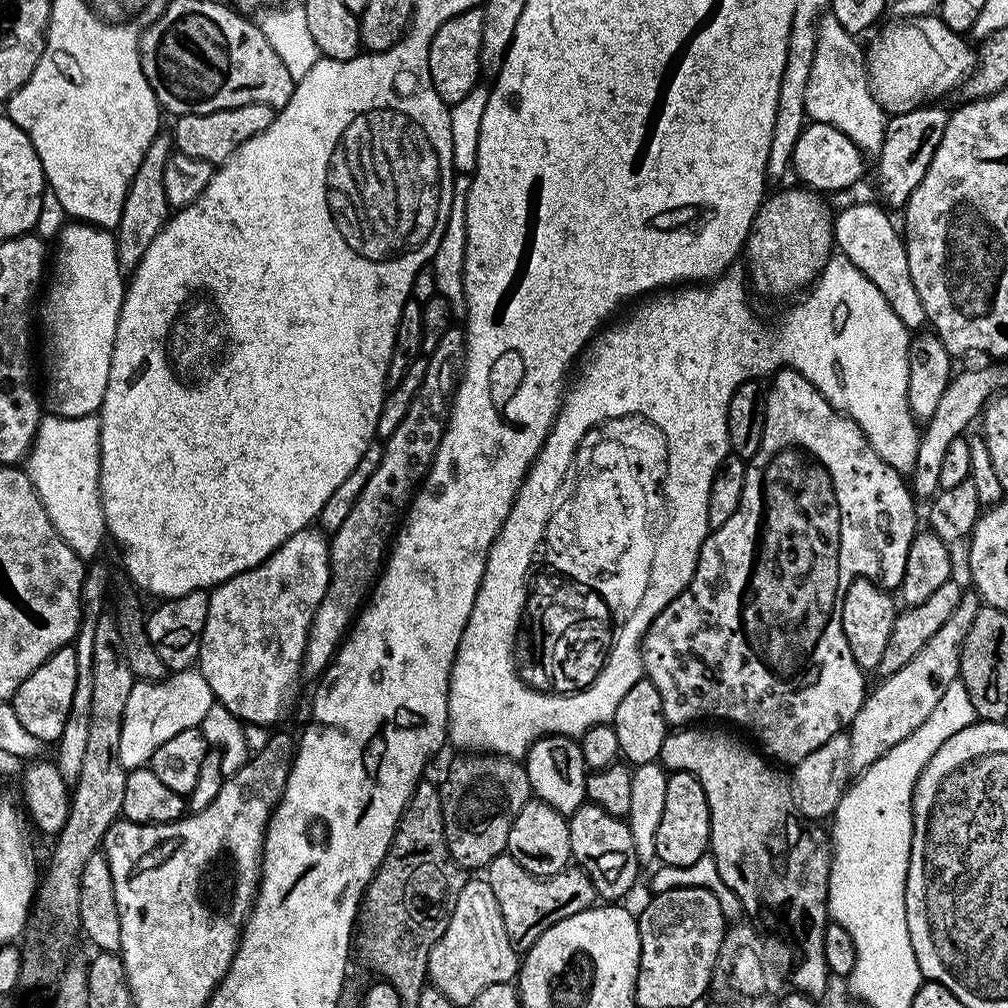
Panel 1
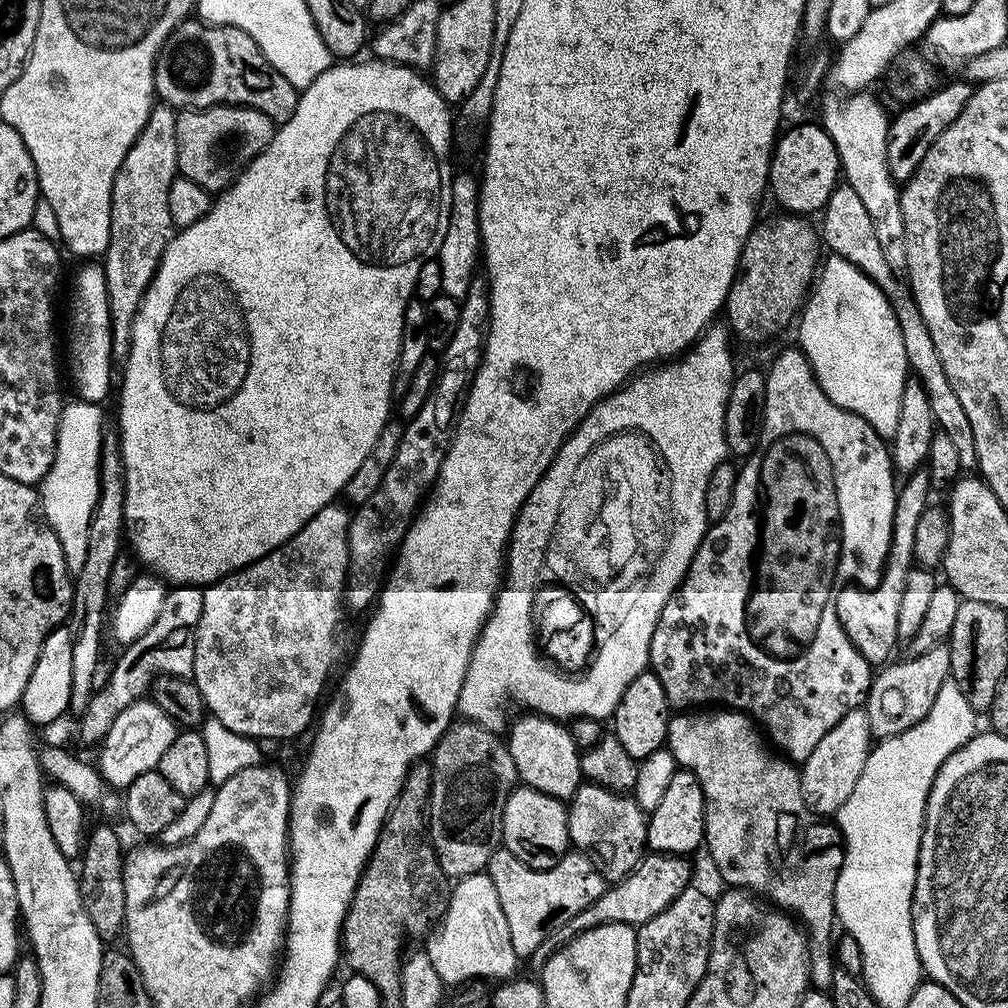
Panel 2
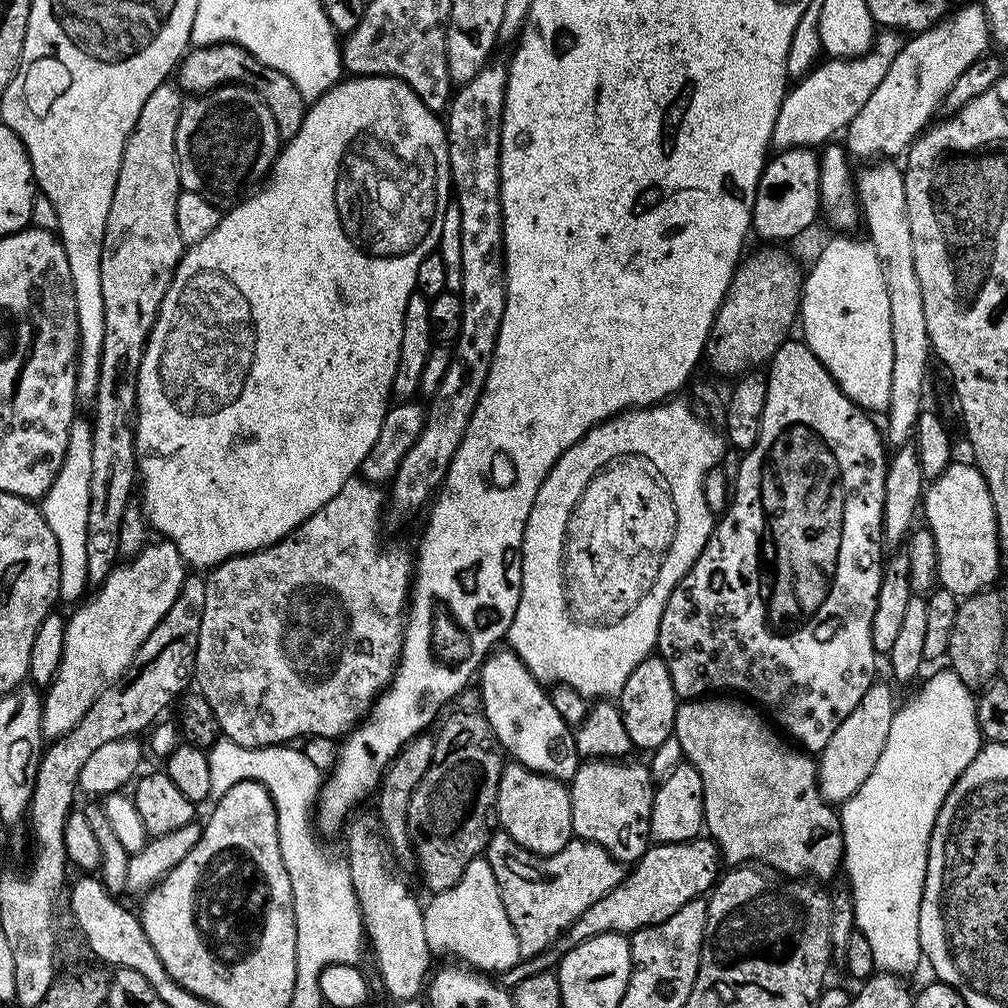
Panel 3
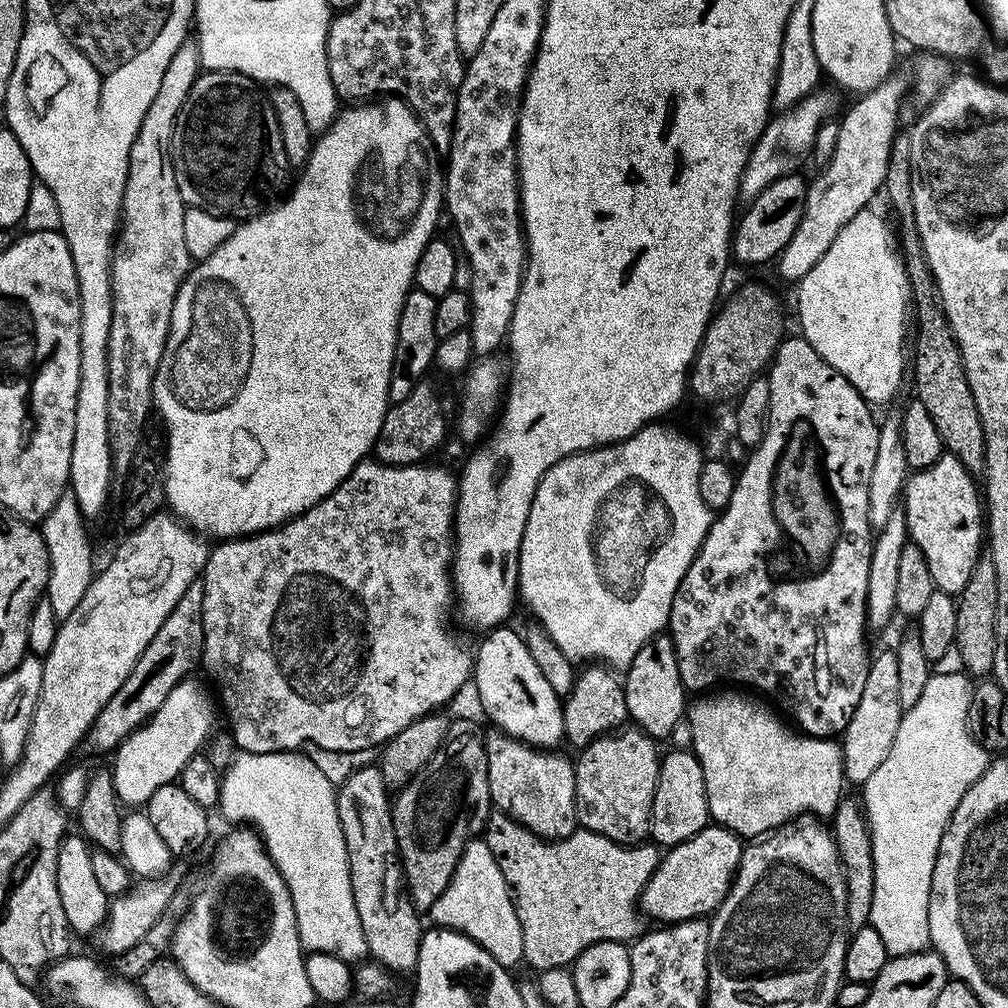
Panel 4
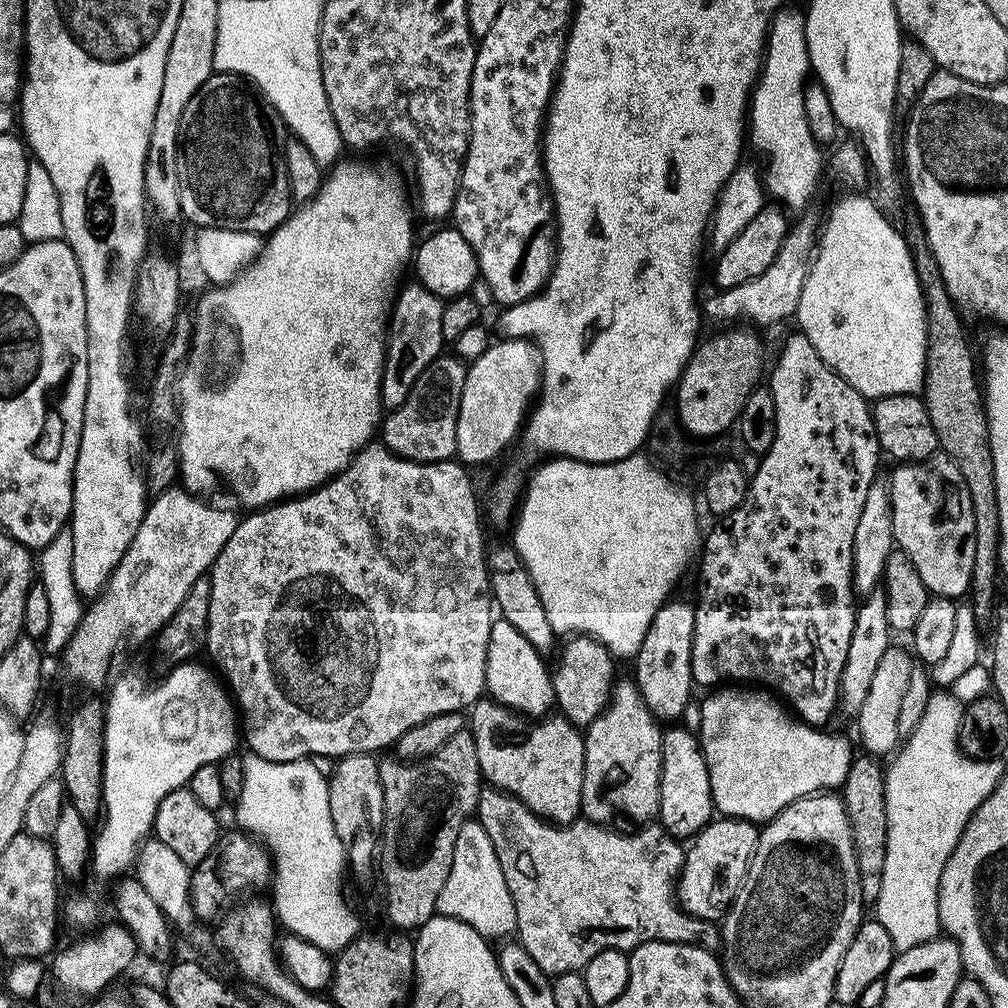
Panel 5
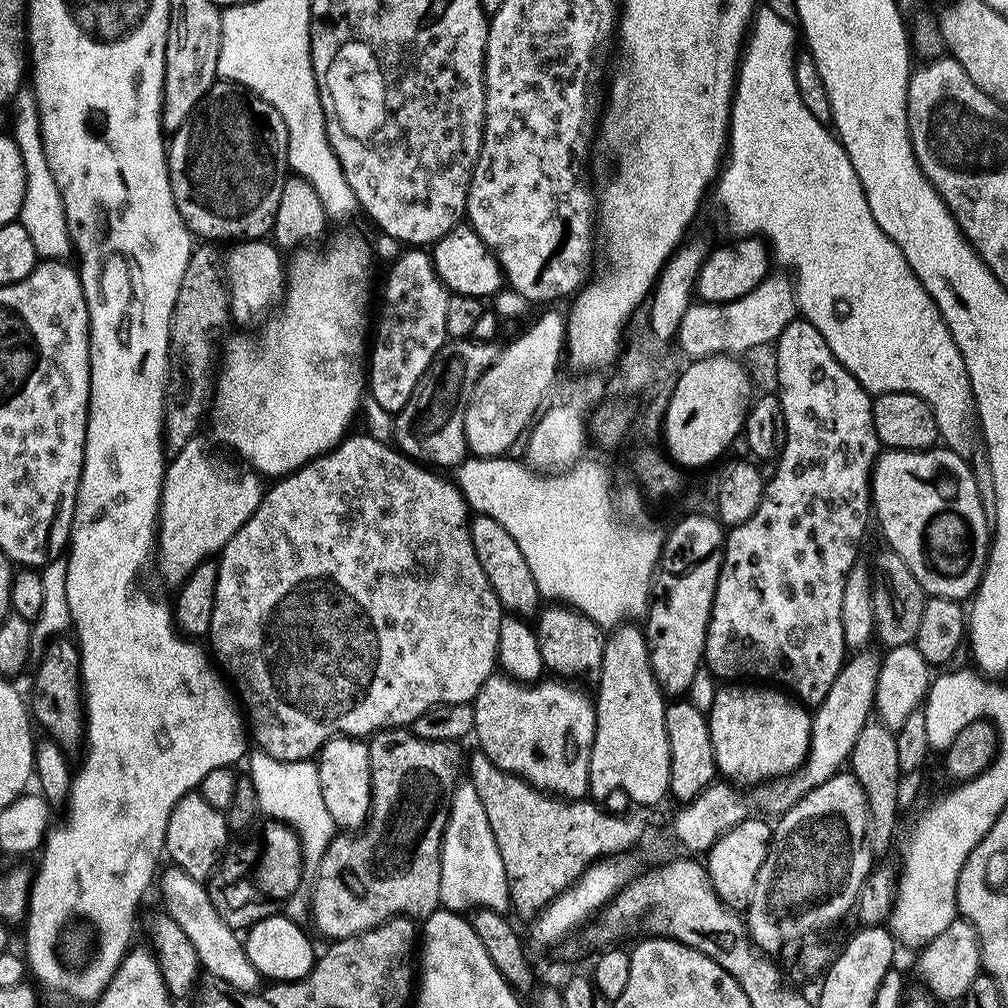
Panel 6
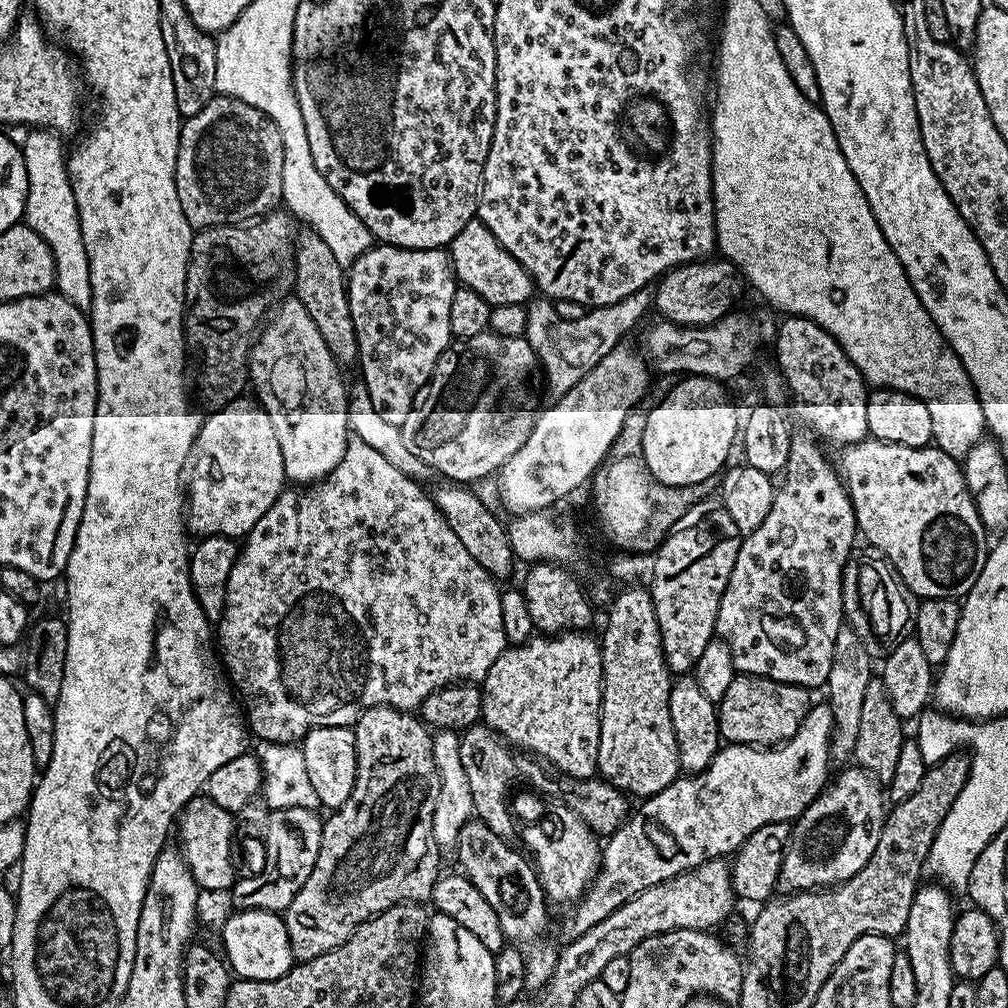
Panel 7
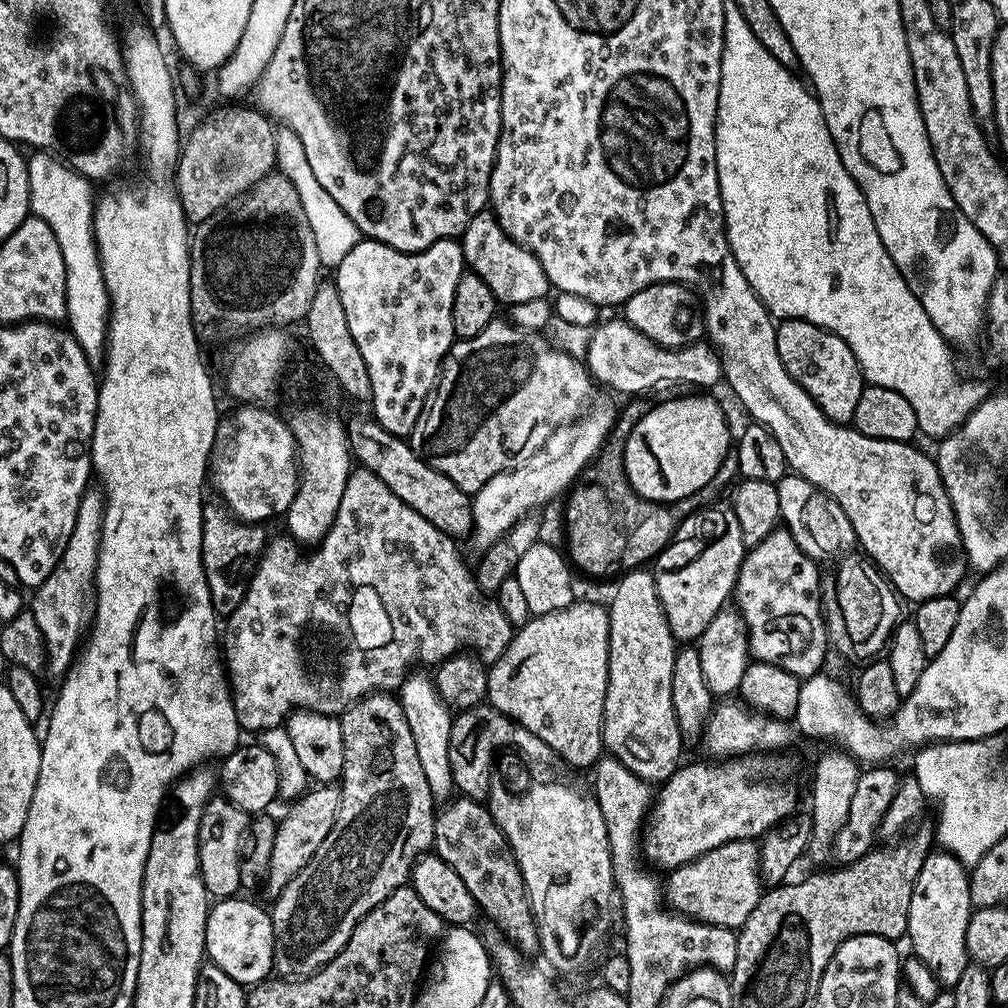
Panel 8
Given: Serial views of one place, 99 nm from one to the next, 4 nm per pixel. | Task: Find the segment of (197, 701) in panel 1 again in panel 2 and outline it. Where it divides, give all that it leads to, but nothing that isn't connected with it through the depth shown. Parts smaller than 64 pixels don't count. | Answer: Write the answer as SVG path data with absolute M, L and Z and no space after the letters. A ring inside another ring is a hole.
M151 699L134 701L120 712L114 720L114 726L110 726L99 745L98 764L105 783L113 790L123 790L130 786L130 782L134 782L134 778L138 778L138 774L159 769L162 754L166 754L170 742L174 742L177 731L178 725Z

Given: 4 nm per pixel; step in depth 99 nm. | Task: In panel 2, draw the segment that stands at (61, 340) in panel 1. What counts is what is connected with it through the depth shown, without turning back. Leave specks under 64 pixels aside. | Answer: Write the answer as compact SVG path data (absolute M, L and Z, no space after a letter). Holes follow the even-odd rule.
M96 262L96 264L84 264L76 272L76 277L72 280L72 293L68 296L68 368L66 364L66 372L72 375L72 388L76 391L75 395L81 400L86 402L94 402L100 404L104 402L104 399L108 396L108 391L113 391L114 388L114 376L112 380L112 367L114 367L114 361L112 359L112 319L110 318L110 302L108 301L108 295L106 294L106 274L104 273L103 263Z

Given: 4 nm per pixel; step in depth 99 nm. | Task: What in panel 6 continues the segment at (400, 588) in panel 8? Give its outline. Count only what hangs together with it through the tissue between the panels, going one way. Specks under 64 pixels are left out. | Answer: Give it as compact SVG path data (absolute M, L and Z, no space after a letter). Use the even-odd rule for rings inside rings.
M371 434L364 436L345 435L344 439L332 449L325 452L323 456L312 460L309 464L304 464L295 472L289 472L286 476L281 476L275 481L273 488L269 487L265 491L264 497L258 502L258 510L250 514L247 522L240 527L238 534L226 542L226 546L218 553L218 582L216 583L216 593L214 594L214 614L210 622L207 643L212 643L211 651L214 653L214 660L217 665L226 673L227 679L234 685L235 695L246 713L246 724L250 729L251 739L255 747L279 760L306 760L315 757L320 751L320 747L328 740L333 740L335 736L354 736L357 738L368 738L377 730L382 728L403 728L411 726L415 720L426 710L436 708L440 704L467 704L476 699L478 690L482 690L482 682L490 678L498 668L498 630L500 629L500 617L502 609L486 574L482 574L482 566L478 566L478 558L474 554L474 542L472 541L472 530L470 524L470 509L464 501L464 495L456 487L451 479L443 480L441 473L423 466L417 461L407 457L403 452L397 450L391 443L383 440L375 440Z

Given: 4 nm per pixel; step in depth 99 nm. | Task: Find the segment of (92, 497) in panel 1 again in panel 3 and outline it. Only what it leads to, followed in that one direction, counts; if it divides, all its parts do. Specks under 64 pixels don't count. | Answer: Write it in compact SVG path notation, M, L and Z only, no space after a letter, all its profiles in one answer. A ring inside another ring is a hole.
M77 418L72 421L66 458L50 486L50 490L42 498L42 511L50 530L54 530L54 538L58 538L58 554L60 555L60 600L79 601L85 595L84 588L89 587L86 574L86 514L90 514L90 450L92 449L92 426L87 419Z

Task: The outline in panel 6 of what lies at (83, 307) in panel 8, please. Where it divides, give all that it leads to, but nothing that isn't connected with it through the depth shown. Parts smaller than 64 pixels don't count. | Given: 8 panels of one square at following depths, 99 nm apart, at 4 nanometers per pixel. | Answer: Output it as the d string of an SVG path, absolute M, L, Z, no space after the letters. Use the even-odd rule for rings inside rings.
M21 86L12 97L10 108L13 108L10 135L22 154L22 166L26 178L18 222L26 226L26 234L30 234L30 242L34 242L34 250L41 261L64 260L67 252L73 251L74 245L72 235L68 233L66 210L62 202L62 194L58 190L58 182L54 174L50 174L50 162L46 162L40 125L40 107L31 87Z

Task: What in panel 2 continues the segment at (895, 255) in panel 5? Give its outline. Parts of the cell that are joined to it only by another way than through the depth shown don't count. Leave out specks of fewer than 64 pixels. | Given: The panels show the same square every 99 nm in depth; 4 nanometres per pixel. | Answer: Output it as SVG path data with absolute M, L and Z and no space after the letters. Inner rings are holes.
M829 255L819 269L814 291L803 305L799 324L798 347L810 362L826 398L870 422L879 436L891 438L897 429L899 403L902 402L904 383L910 369L902 342L902 330L884 291L850 262L840 256Z

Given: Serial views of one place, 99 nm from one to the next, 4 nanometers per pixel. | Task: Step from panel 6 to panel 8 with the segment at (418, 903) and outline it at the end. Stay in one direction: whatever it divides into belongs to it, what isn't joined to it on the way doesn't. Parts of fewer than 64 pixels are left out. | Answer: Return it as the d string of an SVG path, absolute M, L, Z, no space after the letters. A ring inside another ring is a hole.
M392 694L365 696L340 713L342 726L342 774L339 778L340 809L330 834L326 834L318 854L281 890L271 905L274 926L274 962L277 977L299 982L329 964L348 944L358 922L394 890L409 883L417 860L433 847L436 838L436 812L430 782L418 762L410 722L402 714L399 699Z

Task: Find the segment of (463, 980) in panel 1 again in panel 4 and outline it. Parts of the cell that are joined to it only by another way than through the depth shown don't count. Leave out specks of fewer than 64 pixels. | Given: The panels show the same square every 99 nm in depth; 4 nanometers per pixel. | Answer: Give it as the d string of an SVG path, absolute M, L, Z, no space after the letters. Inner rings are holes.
M473 838L464 847L458 866L454 870L452 880L446 890L440 895L439 903L443 904L472 904L476 912L468 916L468 928L473 940L498 961L503 968L515 969L516 963L524 960L524 931L520 919L516 916L514 897L504 880L502 870L498 870L498 862L490 850L487 840Z

